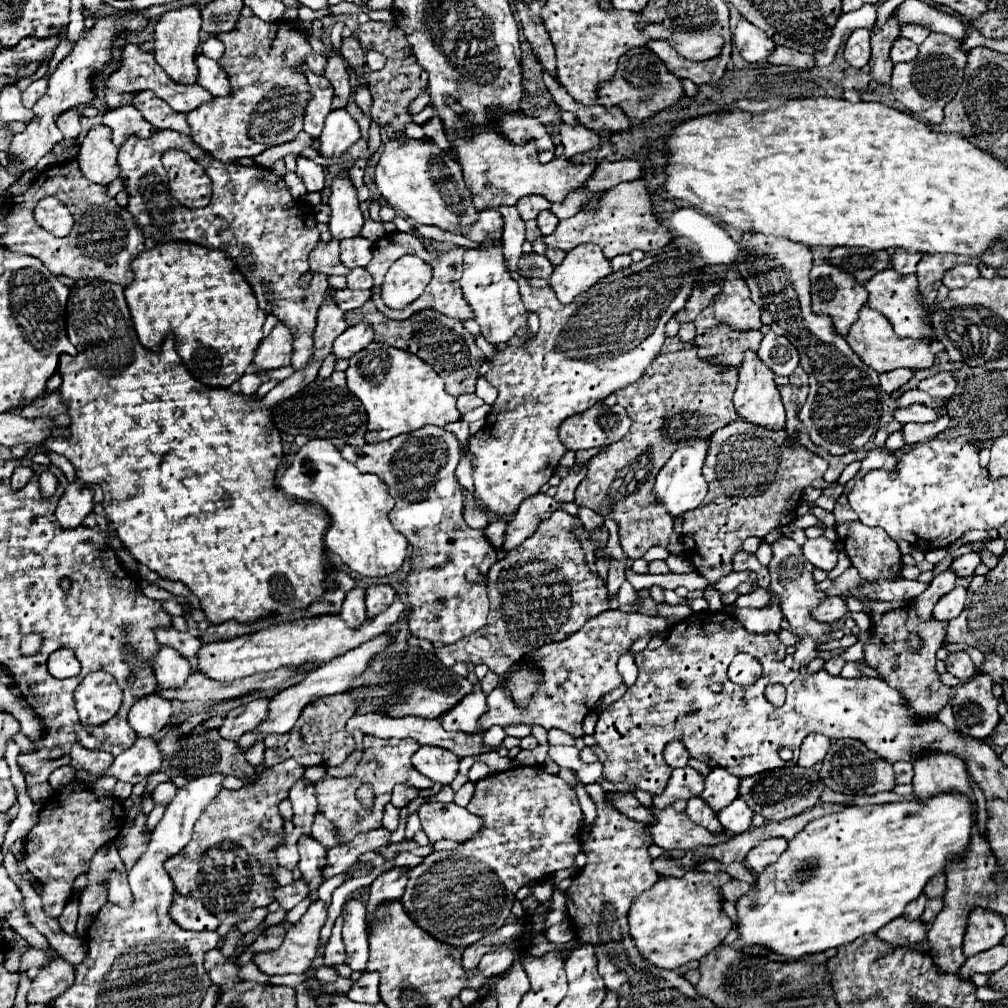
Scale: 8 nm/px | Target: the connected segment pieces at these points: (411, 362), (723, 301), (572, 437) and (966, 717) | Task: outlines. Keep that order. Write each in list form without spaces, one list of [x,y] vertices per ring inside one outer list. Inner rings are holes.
[[[372,342],[350,358],[346,378],[348,390],[364,404],[368,414],[366,442],[390,440],[392,436],[412,432],[426,424],[444,426],[460,420],[456,398],[446,394],[442,378],[424,360],[410,352],[402,352],[382,342]]]
[[[736,264],[730,266],[722,292],[714,298],[714,316],[734,330],[758,330],[762,326],[760,308],[752,302],[746,280],[738,276]]]
[[[596,404],[588,412],[570,416],[560,426],[560,442],[568,450],[606,448],[630,430],[630,416],[622,406]]]
[[[978,674],[958,686],[952,696],[956,730],[964,736],[986,738],[1000,722],[998,698],[992,694],[994,680],[988,674]]]

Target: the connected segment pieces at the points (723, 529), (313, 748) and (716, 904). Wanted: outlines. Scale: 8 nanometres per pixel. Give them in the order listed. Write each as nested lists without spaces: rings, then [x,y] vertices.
[[[736,420],[734,424],[720,428],[710,436],[708,444],[708,454],[704,460],[704,480],[708,482],[710,490],[706,494],[706,500],[700,504],[700,508],[686,512],[684,518],[684,532],[682,532],[682,542],[684,542],[684,556],[692,562],[698,574],[702,574],[710,584],[704,590],[704,600],[710,604],[712,612],[718,612],[724,608],[722,604],[722,592],[716,588],[716,582],[732,572],[732,554],[742,548],[742,542],[748,536],[764,538],[768,532],[777,528],[784,528],[792,524],[796,516],[796,509],[802,498],[806,486],[812,484],[812,480],[822,478],[828,462],[808,448],[800,446],[796,438],[786,436],[788,432],[782,430],[768,430],[758,424],[750,424],[744,420]]]
[[[348,692],[338,694],[338,696],[324,696],[322,700],[308,704],[302,710],[300,718],[296,720],[294,728],[290,730],[288,744],[282,748],[266,750],[264,764],[270,768],[286,758],[294,758],[302,766],[320,766],[320,764],[338,766],[338,764],[342,764],[354,750],[354,740],[350,734],[344,732],[344,724],[356,712],[356,708],[358,708],[358,700],[354,696],[350,696]]]
[[[694,870],[694,872],[686,872],[682,878],[658,880],[654,888],[642,892],[644,896],[638,898],[628,912],[630,934],[636,942],[636,948],[642,952],[642,956],[646,956],[646,960],[650,960],[650,964],[654,966],[674,970],[674,968],[684,966],[690,960],[700,960],[702,956],[712,952],[716,946],[720,946],[720,942],[726,938],[726,934],[732,928],[732,920],[722,910],[722,894],[720,894],[722,886],[730,880],[732,878],[726,872],[710,874],[710,872]]]

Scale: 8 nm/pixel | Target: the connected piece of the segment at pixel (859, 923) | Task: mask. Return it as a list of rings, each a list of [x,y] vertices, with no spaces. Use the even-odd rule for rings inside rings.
[[[940,792],[938,796],[930,796],[930,800],[912,800],[912,802],[890,802],[890,804],[874,804],[874,806],[846,806],[844,810],[830,814],[830,816],[822,816],[814,822],[810,822],[802,832],[798,832],[794,836],[794,840],[788,842],[788,848],[784,850],[784,854],[778,858],[778,862],[770,864],[760,876],[758,876],[758,884],[746,894],[742,896],[742,900],[738,900],[736,910],[738,910],[738,928],[740,928],[740,936],[744,938],[744,944],[756,944],[756,946],[764,946],[772,952],[784,954],[786,958],[798,960],[804,954],[814,954],[814,952],[824,952],[828,948],[838,948],[844,946],[848,942],[854,942],[858,936],[864,934],[876,934],[884,924],[892,922],[894,918],[902,916],[906,906],[916,900],[920,896],[920,892],[924,890],[926,882],[944,872],[946,864],[950,858],[962,858],[966,854],[966,850],[970,848],[970,834],[974,828],[974,802],[960,794],[960,792]]]

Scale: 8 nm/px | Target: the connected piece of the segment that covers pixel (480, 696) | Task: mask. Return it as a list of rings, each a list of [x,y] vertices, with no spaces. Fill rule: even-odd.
[[[480,682],[474,684],[472,692],[466,694],[454,708],[444,712],[438,720],[444,730],[460,730],[460,732],[480,732],[478,718],[486,712],[486,694],[480,688]]]

